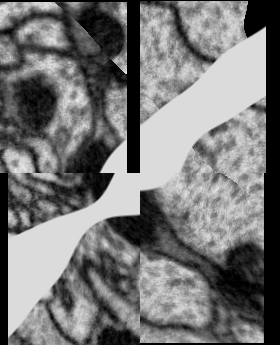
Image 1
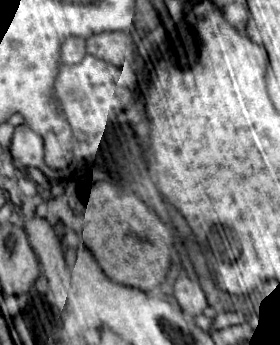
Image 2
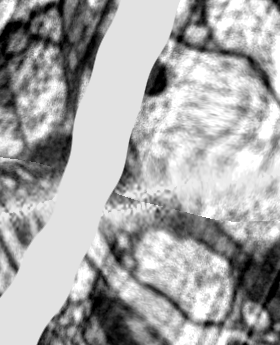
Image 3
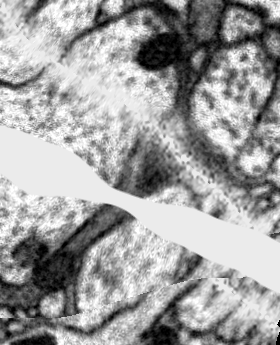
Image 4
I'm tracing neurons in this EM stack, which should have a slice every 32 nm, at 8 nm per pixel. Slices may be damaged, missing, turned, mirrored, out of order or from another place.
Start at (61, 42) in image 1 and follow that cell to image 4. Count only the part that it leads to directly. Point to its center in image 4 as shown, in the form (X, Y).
(236, 23)

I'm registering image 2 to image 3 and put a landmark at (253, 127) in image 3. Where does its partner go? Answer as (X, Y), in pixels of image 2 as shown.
(236, 111)

